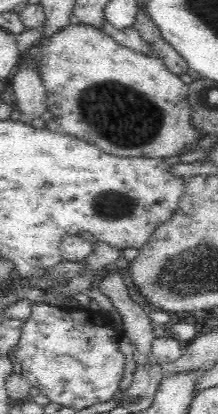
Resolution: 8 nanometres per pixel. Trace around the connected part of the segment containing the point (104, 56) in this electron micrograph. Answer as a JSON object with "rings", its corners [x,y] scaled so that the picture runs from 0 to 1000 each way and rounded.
{"rings":[[[321,56],[312,65],[248,75],[248,87],[229,87],[229,92],[183,92],[165,106],[147,106],[138,116],[119,118],[96,130],[73,164],[92,164],[106,157],[156,157],[156,162],[174,167],[183,200],[193,200],[193,210],[202,210],[202,220],[211,222],[211,261],[220,271],[248,278],[243,290],[271,300],[280,319],[312,329],[399,341],[404,348],[436,350],[477,370],[573,382],[656,379],[748,384],[757,379],[826,377],[839,357],[867,357],[876,348],[927,331],[922,319],[885,309],[876,285],[867,285],[867,251],[853,242],[867,227],[862,203],[835,198],[821,184],[780,176],[771,162],[752,157],[734,143],[610,126],[601,118],[573,116],[560,106],[528,101],[518,92],[495,89],[468,72],[431,70],[394,60]]]}

